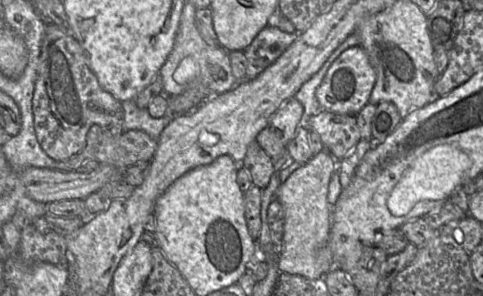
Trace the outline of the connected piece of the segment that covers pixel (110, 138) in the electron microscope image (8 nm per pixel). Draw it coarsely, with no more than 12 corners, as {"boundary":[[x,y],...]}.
{"boundary":[[92,125],[85,147],[56,169],[84,160],[125,170],[150,162],[157,140],[141,130],[112,135]]}

